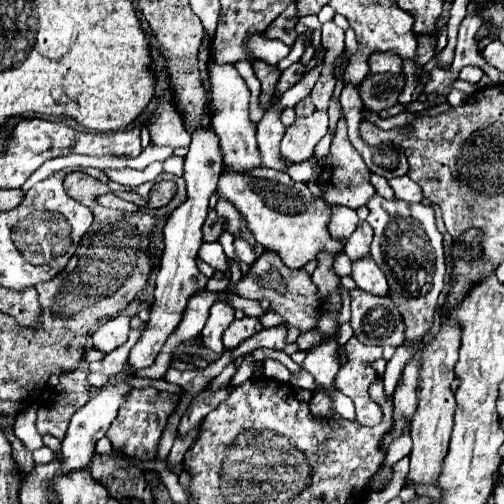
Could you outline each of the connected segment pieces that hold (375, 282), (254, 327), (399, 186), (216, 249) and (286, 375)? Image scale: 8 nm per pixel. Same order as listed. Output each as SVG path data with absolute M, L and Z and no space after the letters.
M369 256L353 260L353 274L351 276L359 288L363 288L371 294L387 296L385 274L379 270L379 266L375 266L375 262Z
M243 318L243 320L235 320L225 332L223 332L223 344L225 348L235 348L237 344L241 344L243 340L247 340L249 336L253 336L255 332L261 330L261 324L257 318Z
M393 176L393 178L389 178L389 184L391 184L393 192L397 192L397 196L403 200L421 202L421 198L423 198L421 188L415 182L411 182L411 178L407 178L407 176Z
M205 242L205 244L201 246L201 250L199 250L199 258L205 260L205 262L207 262L211 268L215 268L215 270L225 272L225 270L229 268L227 256L225 256L225 252L223 252L221 242Z
M273 358L263 360L263 370L265 370L267 378L277 380L277 382L289 382L289 378L291 378L291 372L279 360L273 360Z

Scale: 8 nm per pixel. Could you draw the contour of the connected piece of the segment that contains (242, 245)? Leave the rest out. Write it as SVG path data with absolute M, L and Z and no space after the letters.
M235 238L235 254L245 264L253 264L259 258L257 250L249 242L245 242L243 238Z

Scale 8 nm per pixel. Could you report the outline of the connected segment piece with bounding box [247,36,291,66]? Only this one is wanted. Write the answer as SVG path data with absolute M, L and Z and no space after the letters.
M265 36L255 38L255 42L247 42L247 46L251 46L253 58L259 58L273 66L283 60L291 50L291 46L287 46L279 40L267 40Z

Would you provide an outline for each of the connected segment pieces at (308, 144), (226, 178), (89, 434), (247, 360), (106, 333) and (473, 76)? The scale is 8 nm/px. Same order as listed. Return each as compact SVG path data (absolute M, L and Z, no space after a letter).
M315 112L307 118L297 118L293 126L287 128L281 140L281 156L289 164L305 162L313 156L315 144L327 134L327 114Z
M223 166L217 184L217 196L233 202L233 206L245 218L255 240L267 250L277 252L289 268L303 268L309 260L315 260L315 254L321 248L331 250L331 254L337 254L343 248L341 242L329 236L329 206L321 198L315 198L305 184L293 182L285 172L263 166L249 172L237 172L229 166Z
M119 384L115 388L103 388L101 394L93 400L89 400L83 408L79 408L71 422L69 422L69 428L67 428L67 434L63 438L63 470L77 470L77 468L85 468L89 466L91 458L93 458L93 444L97 438L103 438L105 432L107 432L107 426L113 422L121 402L123 402L123 396L129 392L127 386Z
M250 353L245 355L242 364L238 367L235 375L230 379L230 381L234 386L242 384L252 377L255 367L255 361L251 357Z
M115 316L103 322L93 334L93 348L101 354L109 354L121 346L131 332L131 316Z
M465 66L461 72L459 72L459 78L465 80L465 82L471 82L471 84L477 84L483 76L483 70L477 68L477 66Z

